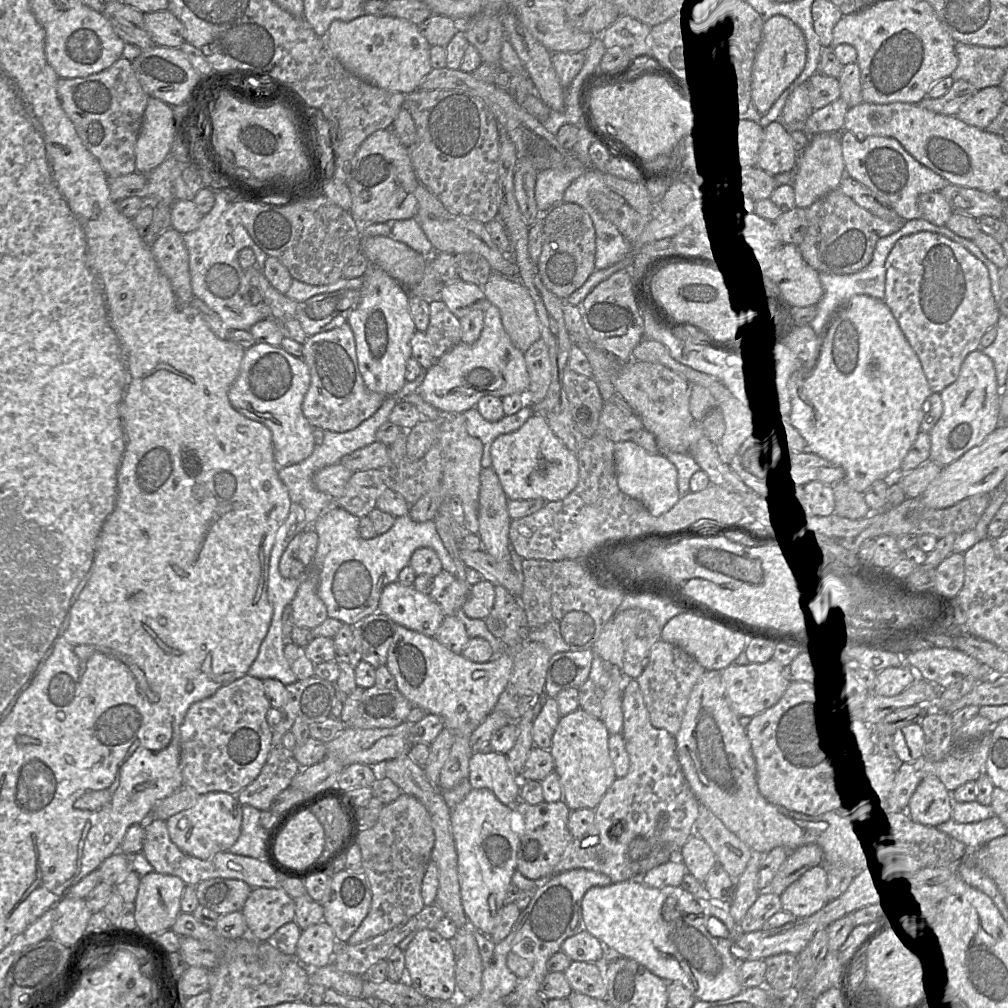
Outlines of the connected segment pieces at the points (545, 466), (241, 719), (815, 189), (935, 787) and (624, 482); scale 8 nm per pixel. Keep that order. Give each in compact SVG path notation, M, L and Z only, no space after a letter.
M533 414L518 430L498 436L490 448L492 468L508 500L560 501L577 486L577 456L554 435L543 414Z
M246 674L194 703L180 729L183 786L197 794L227 792L237 795L260 773L272 744L266 715L271 705L263 681Z
M820 133L810 138L807 146L798 154L797 173L794 180L795 206L803 209L808 208L829 192L836 190L846 175L840 142L841 136L836 133Z
M927 776L908 798L901 815L913 823L936 827L951 818L953 802L943 783L936 776Z
M634 441L614 445L617 484L626 495L640 501L654 517L668 512L680 499L676 467L664 456L647 452Z

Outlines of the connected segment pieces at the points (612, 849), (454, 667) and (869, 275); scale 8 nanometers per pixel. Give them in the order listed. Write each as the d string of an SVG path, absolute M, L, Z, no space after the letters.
M626 679L626 681L623 684L622 711L623 711L622 735L624 737L626 749L630 758L629 771L624 777L621 778L617 777L614 780L612 785L609 787L609 789L607 790L607 792L605 793L605 795L602 797L599 804L595 808L595 819L591 828L583 836L578 838L573 837L573 840L571 841L561 860L557 864L554 874L558 874L572 869L585 868L588 870L598 871L607 875L611 879L612 883L623 882L633 878L640 878L642 875L638 875L638 865L630 860L628 854L629 845L632 842L632 840L634 840L638 836L643 836L647 839L656 839L666 845L667 849L670 851L672 856L678 856L681 848L685 845L687 840L695 833L695 822L698 818L701 804L699 803L698 799L691 790L688 782L686 781L681 766L679 764L679 761L677 759L675 736L673 736L665 729L656 728L655 726L653 726L653 724L650 721L649 712L644 702L641 689L639 687L638 682L635 679Z
M397 625L393 641L391 644L391 647L388 652L388 658L386 667L390 671L390 673L393 675L393 677L396 680L397 689L402 693L402 695L412 704L413 707L420 707L427 713L432 713L440 716L443 719L444 722L444 728L449 729L453 736L454 736L454 743L451 747L449 757L445 761L439 777L438 782L438 789L440 791L449 790L454 788L456 785L458 785L463 779L468 778L469 776L469 761L474 753L472 750L472 747L470 745L470 737L474 730L483 722L483 720L494 710L494 707L499 699L499 696L501 693L505 690L509 678L511 676L512 670L513 670L513 664L514 664L514 650L506 650L501 654L498 654L497 656L494 656L490 661L485 663L477 663L473 662L467 658L465 658L462 654L457 654L440 644L434 637L426 636L424 634L409 630L403 626Z
M920 218L905 221L900 230L891 235L880 238L876 243L871 262L862 270L856 273L845 274L845 275L835 275L835 274L819 272L819 279L823 288L823 296L816 305L817 314L815 318L809 323L809 326L814 330L814 332L817 335L821 334L824 326L827 324L829 318L835 312L835 310L855 295L864 294L876 299L883 300L885 296L885 279L886 279L885 261L887 259L887 256L889 255L890 251L892 250L897 240L920 231L934 232L937 234L944 235L949 239L951 239L952 241L955 241L963 245L967 250L969 250L973 255L975 255L979 260L981 260L987 267L991 282L991 291L999 307L999 301L1001 298L1000 278L1002 269L998 268L993 262L991 262L979 249L979 247L975 243L973 243L970 239L960 237L959 235L955 234L950 229L948 229L946 225L937 226L925 220L924 218Z

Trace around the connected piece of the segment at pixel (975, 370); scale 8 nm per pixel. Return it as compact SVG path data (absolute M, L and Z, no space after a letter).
M980 350L969 353L962 363L957 380L944 388L940 396L943 414L929 431L930 460L945 467L981 444L1000 426L1001 391L997 384L993 360Z

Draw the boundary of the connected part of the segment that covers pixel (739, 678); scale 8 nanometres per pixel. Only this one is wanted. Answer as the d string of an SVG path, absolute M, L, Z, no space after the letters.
M773 657L764 663L739 666L734 663L721 671L725 696L738 716L754 717L779 702L790 684L788 669Z

